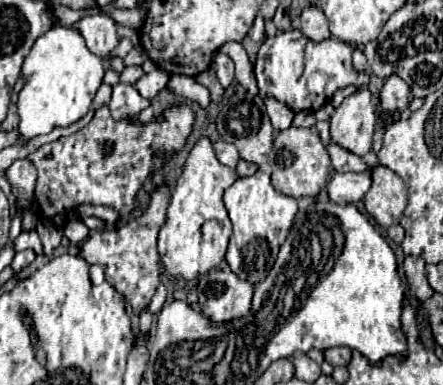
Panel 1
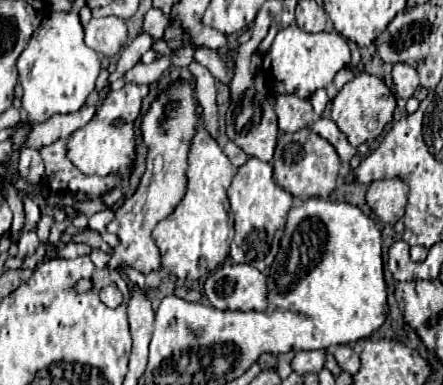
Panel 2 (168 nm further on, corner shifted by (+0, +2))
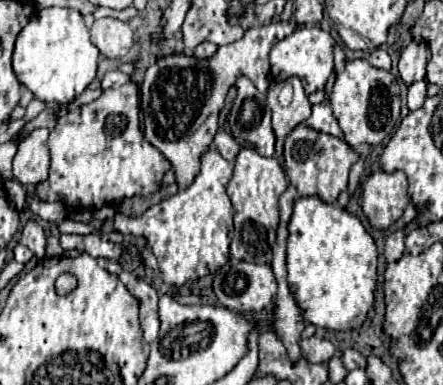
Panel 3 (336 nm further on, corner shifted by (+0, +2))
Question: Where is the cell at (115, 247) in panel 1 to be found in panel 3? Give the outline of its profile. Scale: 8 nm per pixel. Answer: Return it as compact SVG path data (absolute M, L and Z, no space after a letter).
M272 21L268 25L248 29L240 41L218 47L216 55L208 61L186 55L170 55L158 59L146 71L140 87L144 137L170 161L176 173L176 185L180 189L186 189L194 181L200 169L200 155L208 149L218 131L218 113L236 77L248 75L255 87L264 93L270 85L270 49L292 31L294 27L290 23Z

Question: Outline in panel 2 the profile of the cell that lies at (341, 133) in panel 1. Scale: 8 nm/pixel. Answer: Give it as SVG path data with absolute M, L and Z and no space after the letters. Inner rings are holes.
M358 71L354 75L354 79L348 81L338 91L338 95L332 99L332 119L338 125L338 129L348 137L352 147L358 147L362 143L374 141L384 131L388 121L392 121L394 109L396 109L394 93L386 87L386 83L380 77L370 75L366 71ZM370 121L374 121L374 125L376 125L376 127L372 127L372 131L368 129Z

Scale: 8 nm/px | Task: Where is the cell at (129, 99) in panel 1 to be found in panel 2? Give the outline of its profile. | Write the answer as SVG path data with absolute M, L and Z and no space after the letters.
M124 85L118 91L110 91L102 105L96 109L96 115L80 129L76 129L68 137L66 157L84 173L84 175L118 175L120 179L128 179L130 171L136 163L136 147L134 147L134 123L140 115L142 99L148 93L148 87L142 85Z

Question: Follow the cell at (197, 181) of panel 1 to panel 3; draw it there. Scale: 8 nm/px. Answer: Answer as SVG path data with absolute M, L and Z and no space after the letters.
M216 147L206 149L206 153L200 157L200 163L200 173L190 187L150 207L142 217L124 217L122 213L114 213L112 207L104 207L94 213L96 219L112 217L114 231L122 235L142 235L158 259L164 283L174 287L218 271L230 257L228 247L234 209L230 197L226 195L226 185L232 177L232 163L228 163Z

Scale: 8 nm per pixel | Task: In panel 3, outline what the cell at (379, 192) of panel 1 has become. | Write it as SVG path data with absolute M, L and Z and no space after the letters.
M376 171L362 187L362 211L376 229L388 229L396 223L408 203L408 179L400 171Z

